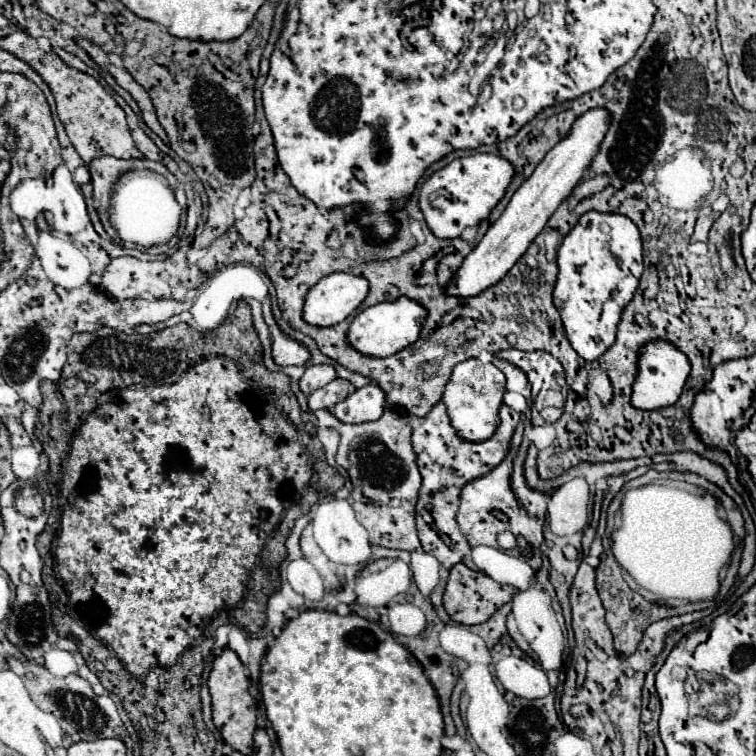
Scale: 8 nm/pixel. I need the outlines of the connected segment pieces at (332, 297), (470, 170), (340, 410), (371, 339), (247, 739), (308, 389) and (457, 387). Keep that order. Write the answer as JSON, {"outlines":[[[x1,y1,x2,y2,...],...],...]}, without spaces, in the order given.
{"outlines":[[[331,273,307,291,303,321,315,327,333,327,363,303,367,291,367,279,351,273]],[[489,153,461,157,451,161,447,167,435,171,423,183,419,199,419,207,431,233,439,239,455,239,461,237,461,231,465,227,477,227,503,199,513,175,515,169,507,159]],[[365,385,347,397,347,401,335,405,331,413,343,423,367,423,383,415,383,405,385,393,377,385]],[[399,297,397,301,373,305,373,307,361,311,353,319,353,323,349,325,349,331,347,331,347,343,357,353,367,355,367,357,377,357,377,359,391,357,417,341,421,325,423,325,423,317,427,317,427,311,417,301,407,301,407,297]],[[225,649,213,661,207,685,209,685,209,693,211,693,211,701,213,701,213,723,219,729,221,737,235,751,239,751,243,755,251,755,253,753,253,731,257,729,257,715,255,715,253,699,247,689,249,679,245,675,245,667,239,661,239,657,235,655,235,651]],[[311,365,299,379,299,387,305,395,311,395,315,389,331,383,333,379,335,379,335,369,331,365]],[[473,357,455,365,451,379,443,391,443,403,447,405,451,425,457,429,459,437,467,441,485,441,487,437,491,437,499,425,497,409,503,403,503,393,505,377,495,365,483,365]]]}

